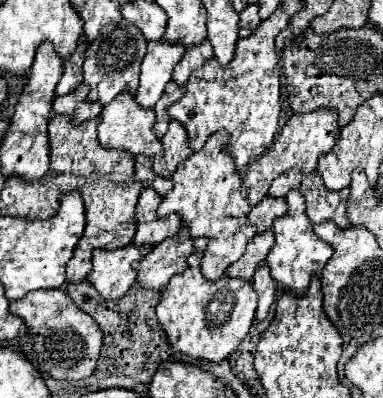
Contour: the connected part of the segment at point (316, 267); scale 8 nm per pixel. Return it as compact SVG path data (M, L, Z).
M292 188L286 196L286 202L288 202L288 212L282 216L282 218L276 218L272 230L274 230L274 236L276 236L276 244L272 246L272 250L268 252L268 266L270 266L270 272L272 272L272 278L282 284L284 290L288 292L294 292L294 294L304 294L312 276L314 274L320 274L320 270L324 268L324 264L330 260L330 256L334 254L334 248L320 240L314 230L312 230L312 224L306 216L306 202L304 202L304 196Z

